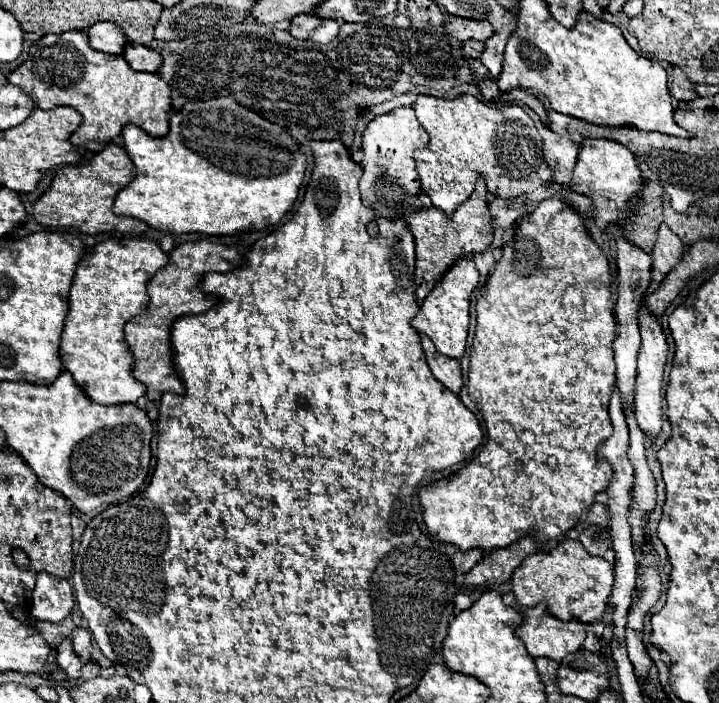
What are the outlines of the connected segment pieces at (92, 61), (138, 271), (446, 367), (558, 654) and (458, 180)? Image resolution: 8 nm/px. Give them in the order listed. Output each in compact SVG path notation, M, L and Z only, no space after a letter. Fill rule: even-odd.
M86 31L44 35L34 43L34 59L26 59L8 81L26 91L34 103L62 103L82 113L82 125L70 141L90 151L100 151L122 127L134 123L154 137L168 133L168 113L172 109L170 87L156 73L134 71L122 55L100 53L90 47Z
M108 239L78 263L60 355L63 366L92 401L100 405L136 403L146 393L146 385L132 375L134 357L124 341L124 325L146 311L146 283L168 261L170 257L152 239Z
M422 335L422 347L426 353L426 361L430 365L432 375L444 383L452 393L460 393L462 389L462 373L460 373L460 363L456 359L448 359L446 355L440 355L436 347L430 343L426 335Z
M544 603L530 607L518 627L518 637L524 641L532 657L550 657L562 661L568 653L582 647L586 639L586 625L572 619L560 621L546 611Z
M418 95L418 101L414 105L416 117L420 125L430 135L428 147L416 151L416 171L422 181L422 191L432 199L432 205L444 211L446 215L452 215L454 209L468 199L468 195L474 193L474 185L478 177L484 177L486 189L502 199L514 199L532 193L534 189L542 187L550 177L552 171L544 161L542 155L542 143L540 133L534 127L534 121L526 115L526 111L518 105L488 105L478 101L472 95L462 95L458 99L436 99Z

